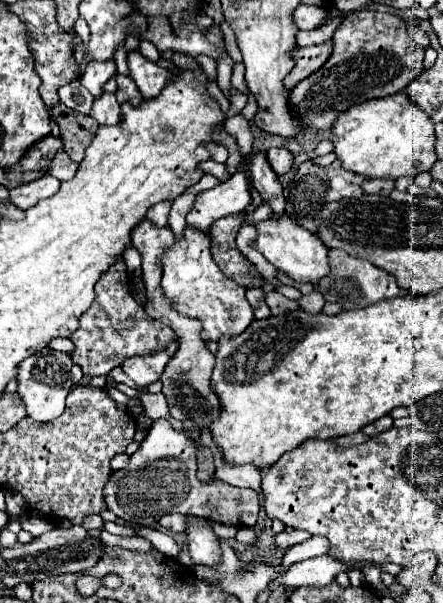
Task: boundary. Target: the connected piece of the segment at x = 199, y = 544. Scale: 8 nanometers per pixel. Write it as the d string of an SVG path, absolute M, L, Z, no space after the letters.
M195 516L189 518L187 544L189 544L189 550L181 551L177 557L183 565L217 566L221 562L221 542L209 528L207 520L195 518Z

